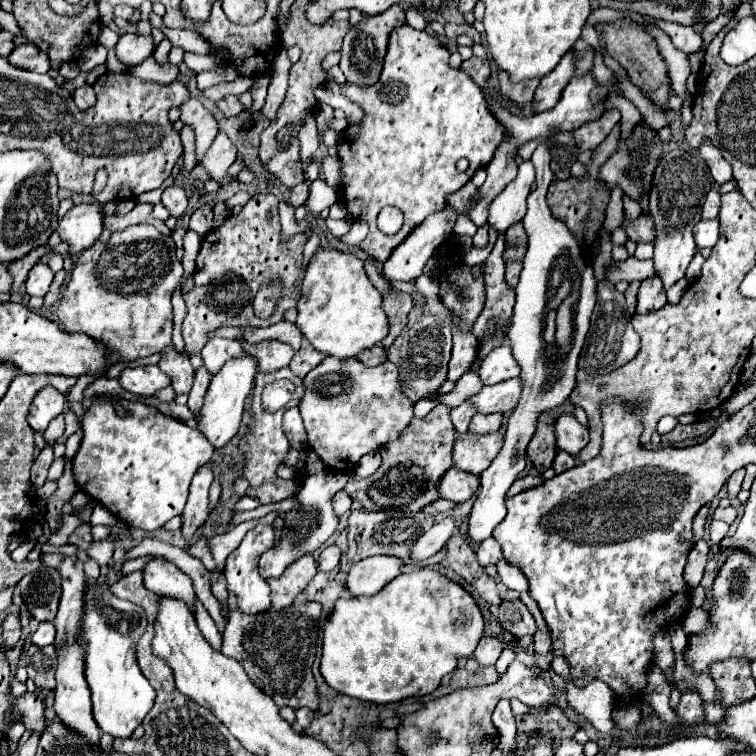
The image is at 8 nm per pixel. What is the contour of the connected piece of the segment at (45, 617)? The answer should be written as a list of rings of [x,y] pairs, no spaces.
[[[42,568],[20,580],[18,586],[22,590],[24,604],[38,622],[52,622],[56,618],[62,594],[61,582],[61,576],[54,568]]]

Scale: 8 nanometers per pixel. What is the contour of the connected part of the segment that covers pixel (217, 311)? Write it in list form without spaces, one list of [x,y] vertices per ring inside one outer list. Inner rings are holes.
[[[256,194],[244,208],[242,214],[230,214],[224,224],[218,230],[210,230],[210,234],[204,236],[202,240],[202,248],[200,254],[196,258],[196,272],[194,272],[194,286],[190,292],[184,294],[186,300],[186,318],[182,322],[182,336],[184,336],[184,352],[190,354],[198,354],[204,344],[208,342],[208,334],[224,328],[224,326],[242,326],[242,328],[266,328],[272,326],[276,322],[282,320],[284,312],[292,306],[296,306],[298,296],[292,296],[294,290],[294,282],[300,276],[300,268],[302,268],[302,252],[304,252],[304,244],[306,244],[306,236],[304,234],[296,234],[286,242],[280,242],[280,238],[276,234],[280,234],[280,220],[278,220],[278,198],[274,194]],[[272,280],[280,280],[282,284],[282,292],[280,292],[280,300],[276,302],[276,308],[272,312],[270,318],[260,320],[254,316],[252,312],[252,304],[248,302],[248,294],[256,292],[250,290],[260,288]]]

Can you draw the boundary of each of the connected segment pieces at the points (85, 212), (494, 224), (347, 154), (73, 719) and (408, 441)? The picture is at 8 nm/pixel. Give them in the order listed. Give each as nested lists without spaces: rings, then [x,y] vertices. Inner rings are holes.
[[[78,204],[72,206],[58,224],[62,242],[68,244],[70,254],[78,254],[90,248],[102,234],[104,206],[102,204]]]
[[[522,162],[518,168],[518,176],[500,192],[488,208],[488,226],[498,234],[504,234],[512,224],[520,222],[526,214],[526,198],[530,194],[530,186],[534,182],[534,166],[532,162]]]
[[[402,26],[390,36],[380,80],[370,88],[360,88],[354,84],[342,86],[342,96],[346,96],[350,102],[356,102],[364,110],[364,118],[346,128],[352,140],[338,140],[338,156],[342,162],[342,206],[348,212],[348,222],[368,222],[370,232],[360,248],[378,262],[386,262],[392,250],[402,244],[402,240],[406,240],[406,236],[410,236],[410,232],[418,228],[426,216],[446,208],[446,198],[458,192],[478,168],[484,168],[492,160],[498,144],[504,140],[506,130],[496,120],[496,116],[486,110],[486,100],[482,98],[480,88],[466,72],[450,68],[448,58],[450,52],[440,46],[434,36],[410,26]],[[460,158],[470,162],[466,172],[456,170],[456,162]],[[384,206],[394,206],[404,214],[404,226],[392,236],[382,234],[376,228],[376,216]]]
[[[76,634],[74,642],[68,644],[66,648],[62,648],[62,652],[58,652],[58,670],[56,670],[58,686],[56,686],[54,710],[58,714],[58,720],[66,728],[84,736],[84,740],[88,744],[94,744],[94,748],[98,748],[100,746],[100,728],[98,728],[98,724],[94,724],[92,704],[90,704],[90,688],[86,684],[84,664],[86,664],[86,660],[82,660],[82,644],[78,644],[78,634]]]
[[[436,402],[430,414],[426,414],[420,420],[414,418],[394,442],[380,448],[382,466],[372,476],[368,478],[350,476],[344,490],[354,498],[354,502],[360,502],[370,512],[390,508],[420,512],[424,506],[438,500],[438,482],[442,480],[444,472],[448,472],[448,468],[452,466],[454,440],[456,432],[450,422],[450,408],[442,402]],[[422,474],[438,474],[438,478],[422,478]],[[370,484],[372,484],[372,496],[370,496]]]

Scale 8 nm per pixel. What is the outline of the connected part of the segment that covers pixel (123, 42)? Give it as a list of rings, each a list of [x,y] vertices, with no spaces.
[[[136,32],[124,34],[118,44],[116,44],[116,54],[118,60],[126,66],[138,66],[142,64],[148,56],[152,56],[156,44],[152,36],[140,36]]]

